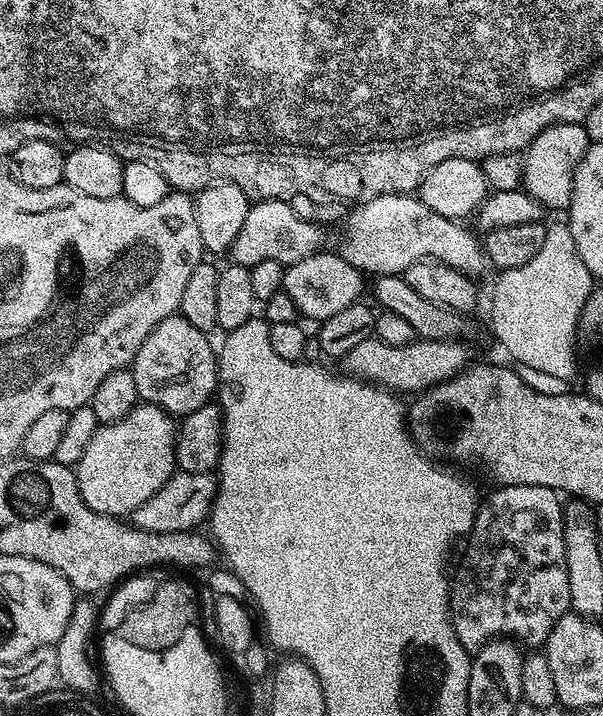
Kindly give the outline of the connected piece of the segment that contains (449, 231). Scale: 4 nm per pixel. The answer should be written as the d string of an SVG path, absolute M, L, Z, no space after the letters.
M386 194L357 203L344 224L344 241L338 245L340 257L359 272L378 276L398 276L423 260L439 260L473 278L486 268L486 257L477 233L463 223L434 214L416 194Z

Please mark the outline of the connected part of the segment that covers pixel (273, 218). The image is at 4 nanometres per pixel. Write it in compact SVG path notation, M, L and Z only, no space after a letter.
M262 200L253 203L246 214L246 222L242 222L242 230L238 230L238 234L231 242L231 263L241 264L247 268L252 268L258 262L266 262L267 260L273 260L274 262L278 262L285 266L298 262L321 247L320 228L318 225L319 223L311 220L298 218L298 214L294 214L294 210L289 201Z

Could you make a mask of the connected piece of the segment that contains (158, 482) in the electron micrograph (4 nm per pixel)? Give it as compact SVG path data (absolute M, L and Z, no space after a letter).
M147 402L137 403L136 407L130 410L130 414L126 414L126 418L118 422L100 425L94 438L90 438L90 446L86 446L86 454L82 454L82 458L74 469L78 490L82 494L82 502L90 506L90 510L103 516L131 517L132 512L138 510L138 506L142 506L142 502L146 502L150 494L162 490L164 483L172 477L173 472L177 471L177 427L177 421L164 409L158 407L157 404Z

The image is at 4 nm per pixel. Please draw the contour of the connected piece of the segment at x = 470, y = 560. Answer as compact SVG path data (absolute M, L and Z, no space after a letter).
M506 484L493 487L493 492L488 497L479 501L476 509L476 520L472 524L472 531L466 537L468 545L464 548L464 564L454 568L454 575L450 580L448 589L448 612L452 616L454 634L458 634L458 642L469 654L475 653L484 644L489 644L491 640L497 638L507 638L516 641L517 644L528 650L536 650L548 641L550 630L558 622L558 618L565 616L570 611L570 578L566 574L566 542L564 541L564 510L561 497L557 489L547 488L546 486L526 486L525 484Z

